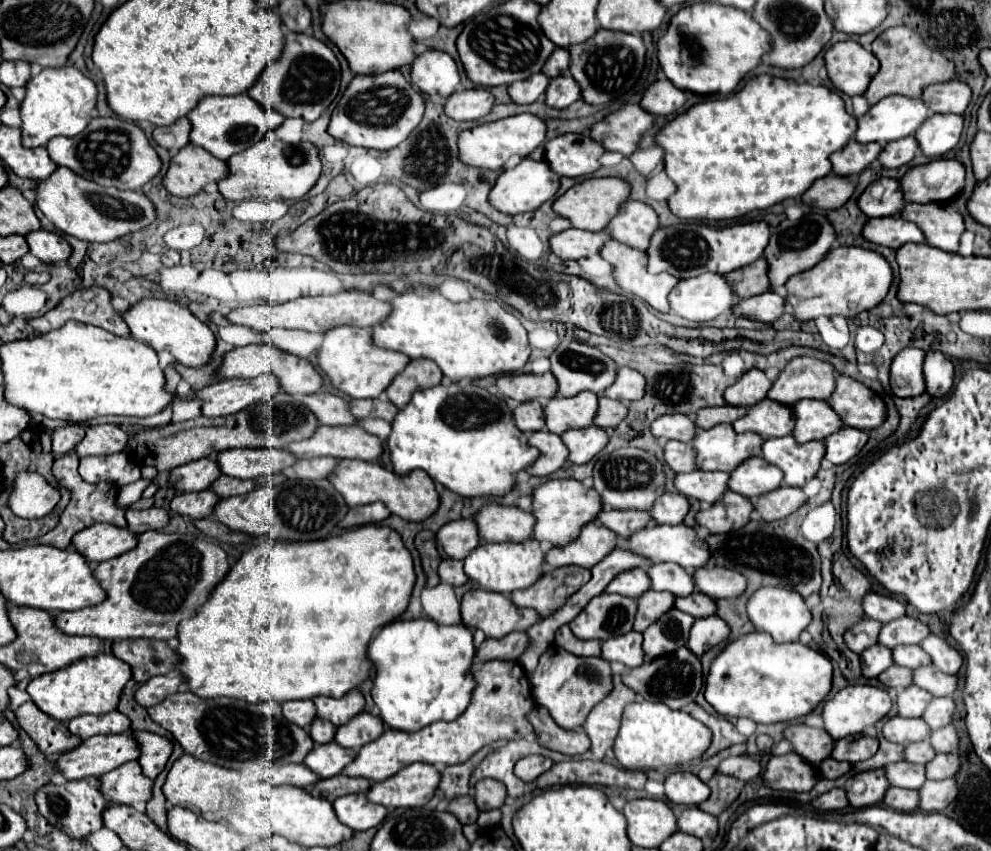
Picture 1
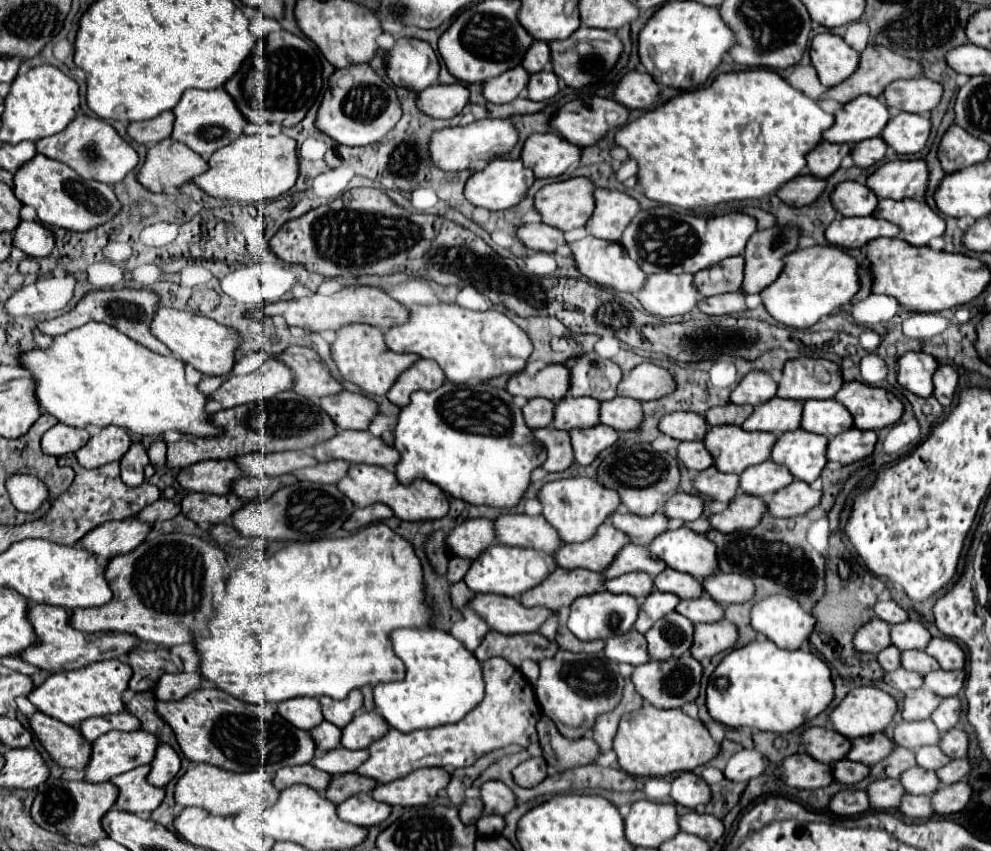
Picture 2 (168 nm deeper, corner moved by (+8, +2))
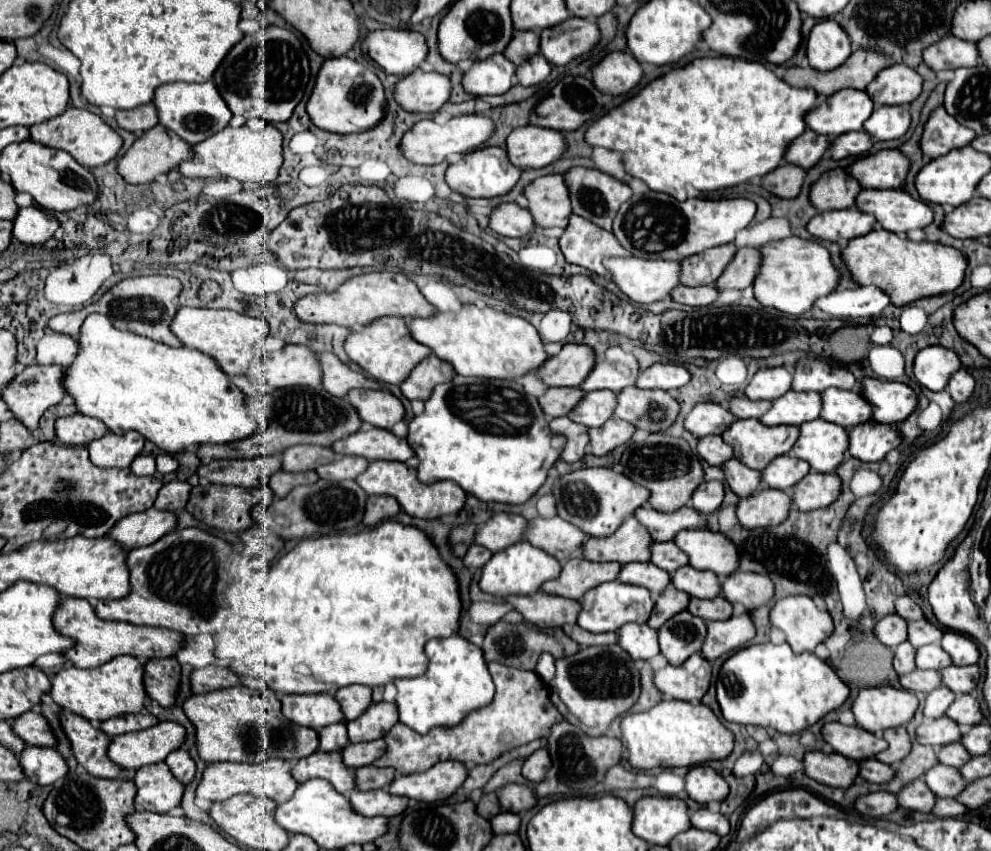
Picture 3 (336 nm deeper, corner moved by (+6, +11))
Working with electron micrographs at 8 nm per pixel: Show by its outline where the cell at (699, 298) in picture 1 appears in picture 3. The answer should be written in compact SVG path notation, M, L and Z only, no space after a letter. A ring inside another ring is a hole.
M623 256L623 258L605 258L603 266L609 272L611 282L619 286L619 290L631 300L639 304L649 304L657 300L665 300L671 292L671 288L679 286L679 264L669 260L645 260L635 256Z

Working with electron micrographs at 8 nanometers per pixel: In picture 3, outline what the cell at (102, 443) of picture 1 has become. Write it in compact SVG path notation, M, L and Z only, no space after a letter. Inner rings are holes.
M107 432L103 438L93 440L87 448L91 462L99 468L129 468L141 454L143 444L145 440L137 432L127 432L127 436Z

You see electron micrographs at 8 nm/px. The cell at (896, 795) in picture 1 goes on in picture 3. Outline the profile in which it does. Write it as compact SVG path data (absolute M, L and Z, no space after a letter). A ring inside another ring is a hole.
M937 798L937 804L933 808L933 814L937 818L957 818L967 812L967 806L963 808L961 802L951 800L951 798Z

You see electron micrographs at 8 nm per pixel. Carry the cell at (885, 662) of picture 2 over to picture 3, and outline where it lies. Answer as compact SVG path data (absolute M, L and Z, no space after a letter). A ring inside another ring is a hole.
M903 642L895 650L895 670L897 674L909 674L913 672L915 666L915 648L909 642Z

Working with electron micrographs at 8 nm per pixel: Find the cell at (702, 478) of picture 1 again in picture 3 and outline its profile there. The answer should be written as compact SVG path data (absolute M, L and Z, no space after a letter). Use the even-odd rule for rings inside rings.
M737 458L729 460L727 464L723 464L723 470L725 470L725 478L727 478L731 490L733 490L739 498L753 496L753 494L757 494L757 492L763 488L761 472L759 472L759 470L753 470L753 468L747 468L747 466L745 466L743 462L739 462Z

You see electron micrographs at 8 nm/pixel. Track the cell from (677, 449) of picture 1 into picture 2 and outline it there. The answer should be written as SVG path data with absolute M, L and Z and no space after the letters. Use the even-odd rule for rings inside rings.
M681 441L677 447L677 459L693 473L713 465L713 459L709 457L709 453L701 441Z

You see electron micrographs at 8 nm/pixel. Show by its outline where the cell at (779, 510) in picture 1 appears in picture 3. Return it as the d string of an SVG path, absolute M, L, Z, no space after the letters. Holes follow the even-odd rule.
M809 472L797 486L793 486L793 504L799 510L817 510L831 506L841 494L841 478L835 472Z

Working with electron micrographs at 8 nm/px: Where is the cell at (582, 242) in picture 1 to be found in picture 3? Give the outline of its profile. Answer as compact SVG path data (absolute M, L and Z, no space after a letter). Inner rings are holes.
M503 202L489 214L489 228L499 236L521 238L533 232L535 224L527 208L521 208L515 202Z

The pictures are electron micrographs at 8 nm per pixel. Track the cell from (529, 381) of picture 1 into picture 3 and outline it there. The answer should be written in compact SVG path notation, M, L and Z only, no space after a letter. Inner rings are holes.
M565 344L557 356L537 370L537 376L547 386L581 386L595 362L595 350L589 344Z

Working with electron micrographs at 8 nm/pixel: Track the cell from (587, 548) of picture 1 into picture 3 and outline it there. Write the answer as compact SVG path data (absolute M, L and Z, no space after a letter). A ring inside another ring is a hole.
M631 516L613 536L589 538L583 544L583 554L587 560L595 562L619 562L619 564L649 562L651 544L653 538L649 530Z

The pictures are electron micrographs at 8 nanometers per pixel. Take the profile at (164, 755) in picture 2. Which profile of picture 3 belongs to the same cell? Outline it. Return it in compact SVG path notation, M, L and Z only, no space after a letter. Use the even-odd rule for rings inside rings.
M179 748L179 752L173 752L171 756L167 756L165 764L169 766L169 770L173 772L173 776L181 782L181 784L189 784L193 778L195 778L195 772L197 772L197 766L195 762L191 760L189 752Z

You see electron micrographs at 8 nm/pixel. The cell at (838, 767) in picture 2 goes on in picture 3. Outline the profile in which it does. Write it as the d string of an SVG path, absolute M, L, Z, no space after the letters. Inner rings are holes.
M871 758L871 760L859 762L859 776L863 776L869 782L885 784L885 782L889 782L895 776L895 768Z

